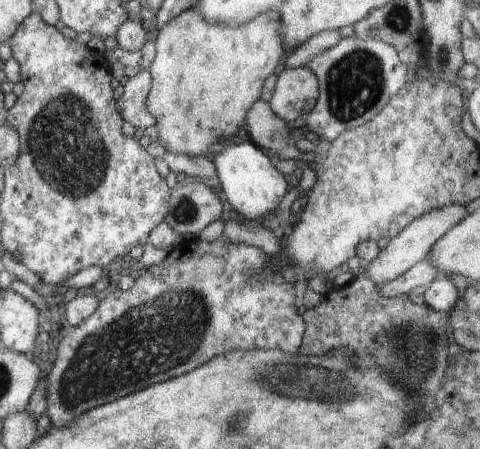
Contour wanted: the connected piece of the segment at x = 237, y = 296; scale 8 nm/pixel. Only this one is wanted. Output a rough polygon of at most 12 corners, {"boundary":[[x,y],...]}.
{"boundary":[[198,236],[63,326],[51,424],[231,351],[298,354],[261,248]]}

